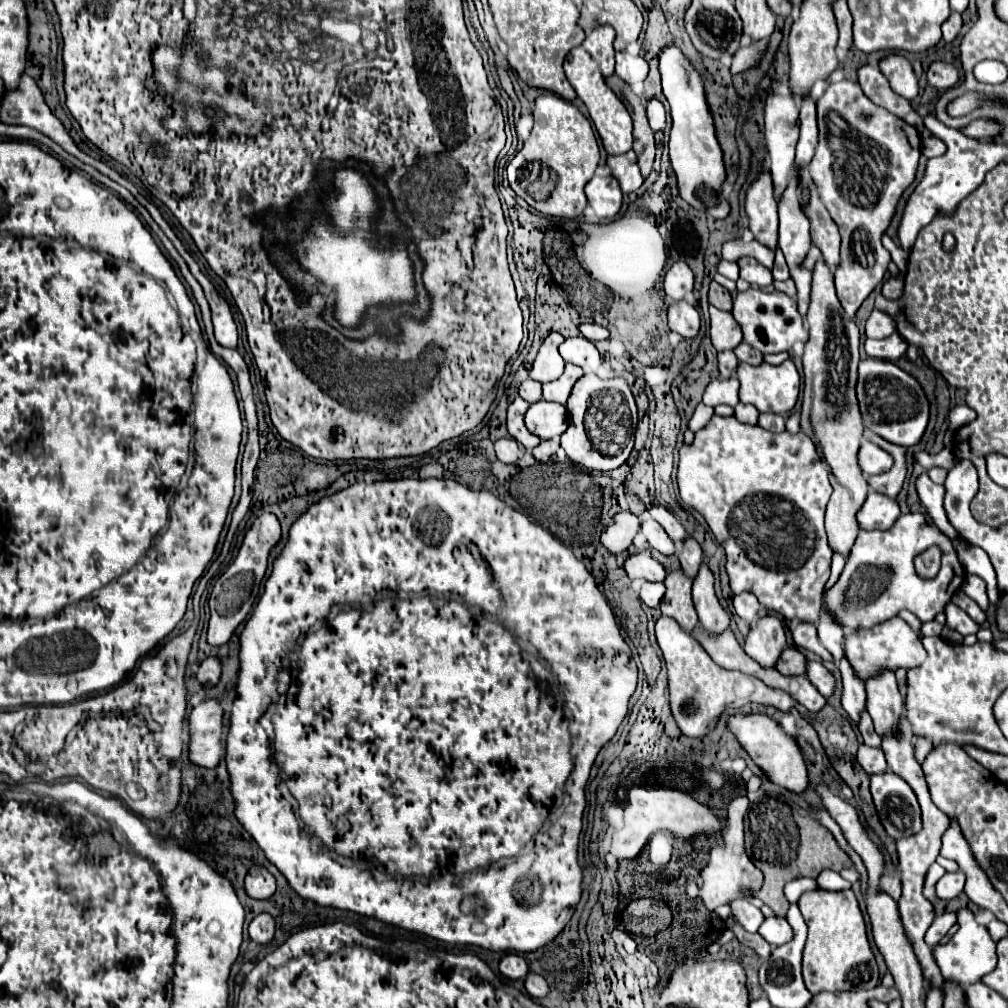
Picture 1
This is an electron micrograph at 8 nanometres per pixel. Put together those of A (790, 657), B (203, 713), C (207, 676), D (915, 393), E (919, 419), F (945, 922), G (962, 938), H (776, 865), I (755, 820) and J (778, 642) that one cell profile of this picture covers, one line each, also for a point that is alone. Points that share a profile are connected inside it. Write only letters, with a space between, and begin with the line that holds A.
A
B
C
D E
F
G
H I
J

